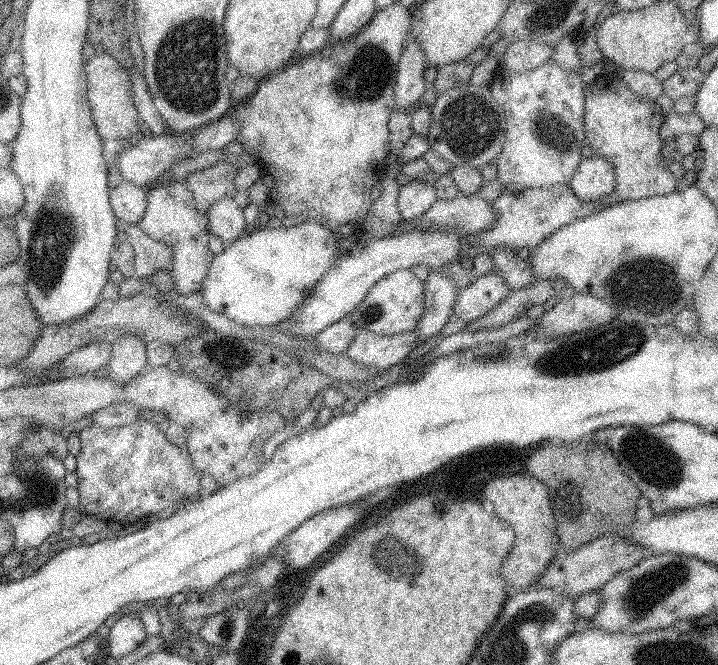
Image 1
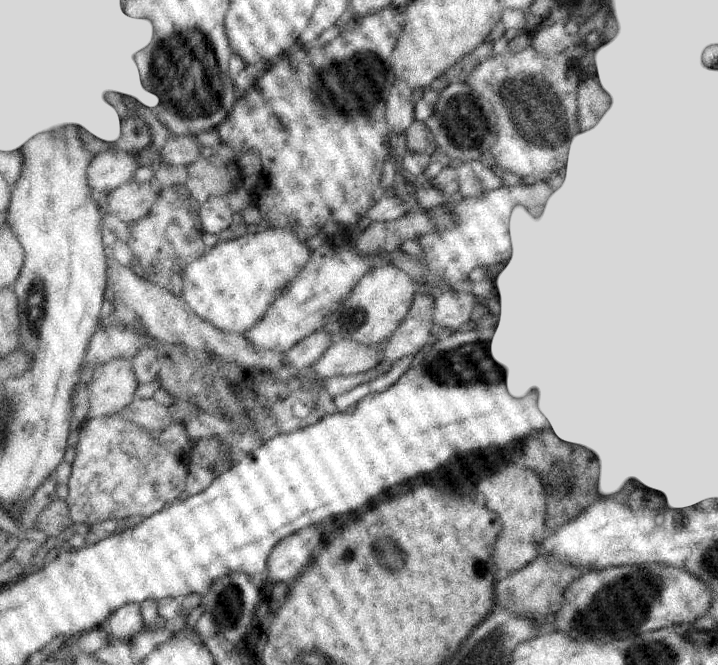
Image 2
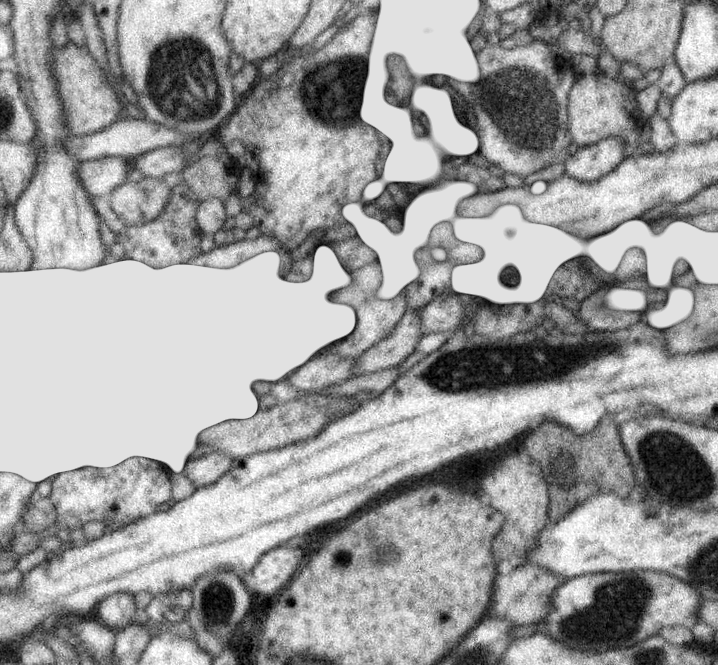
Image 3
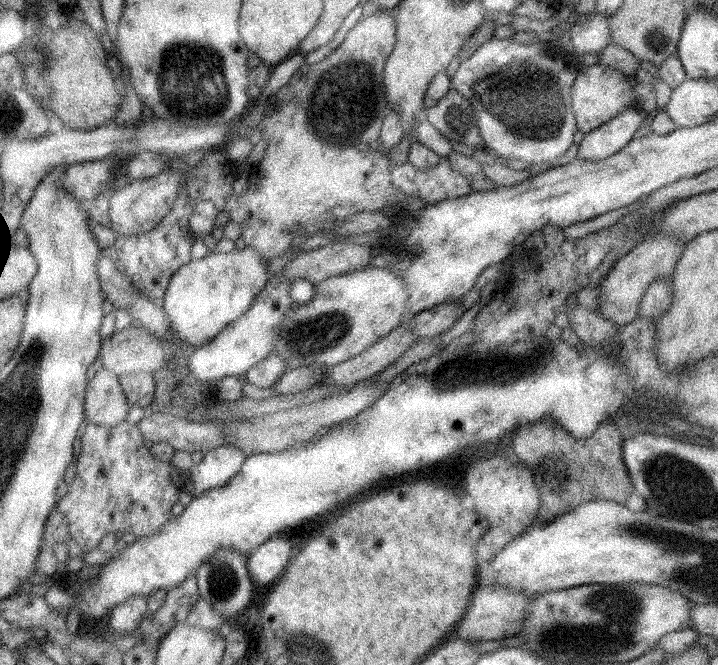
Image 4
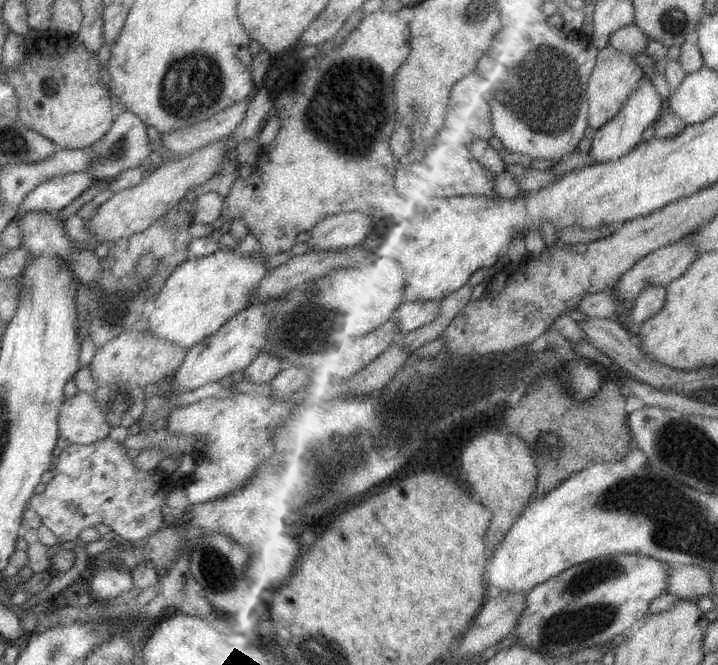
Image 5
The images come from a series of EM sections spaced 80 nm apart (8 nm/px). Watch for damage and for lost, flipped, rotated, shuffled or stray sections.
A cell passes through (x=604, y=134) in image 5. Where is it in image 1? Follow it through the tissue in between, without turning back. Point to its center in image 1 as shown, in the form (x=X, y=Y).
(x=595, y=179)

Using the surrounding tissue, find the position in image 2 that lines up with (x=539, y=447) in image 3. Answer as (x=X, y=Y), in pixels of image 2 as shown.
(x=533, y=448)

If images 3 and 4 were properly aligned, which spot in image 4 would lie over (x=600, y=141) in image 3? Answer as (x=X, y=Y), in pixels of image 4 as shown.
(x=607, y=128)

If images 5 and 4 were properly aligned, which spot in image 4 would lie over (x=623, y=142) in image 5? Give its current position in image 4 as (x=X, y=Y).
(x=612, y=142)

